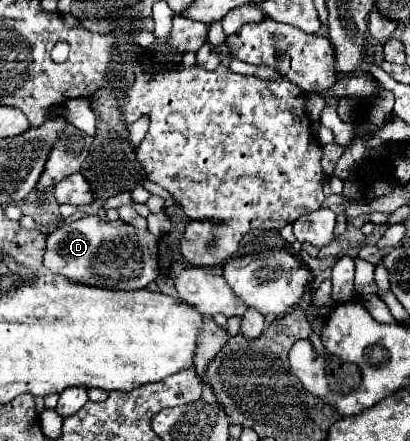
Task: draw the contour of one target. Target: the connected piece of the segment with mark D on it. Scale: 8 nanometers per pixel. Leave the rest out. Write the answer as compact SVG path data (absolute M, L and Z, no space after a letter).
M84 216L76 222L62 224L56 232L46 238L46 252L44 252L44 266L60 276L66 276L72 282L98 286L106 290L142 290L146 288L156 276L160 274L158 268L158 240L148 230L138 230L122 220L110 222L100 216Z

